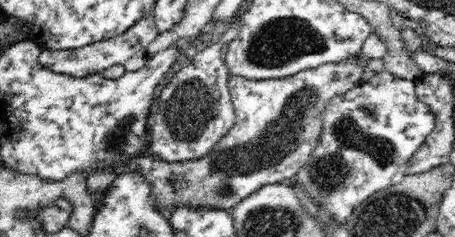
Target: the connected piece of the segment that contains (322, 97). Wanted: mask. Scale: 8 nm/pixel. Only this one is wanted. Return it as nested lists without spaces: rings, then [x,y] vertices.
[[[360,53],[347,61],[301,70],[285,78],[249,80],[230,75],[228,85],[236,114],[235,125],[209,154],[188,161],[169,162],[147,153],[129,160],[124,169],[131,168],[143,176],[151,187],[154,204],[167,215],[177,206],[202,206],[231,212],[261,186],[287,183],[295,178],[318,143],[322,110],[333,97],[361,83],[361,74],[369,60],[360,57]]]

